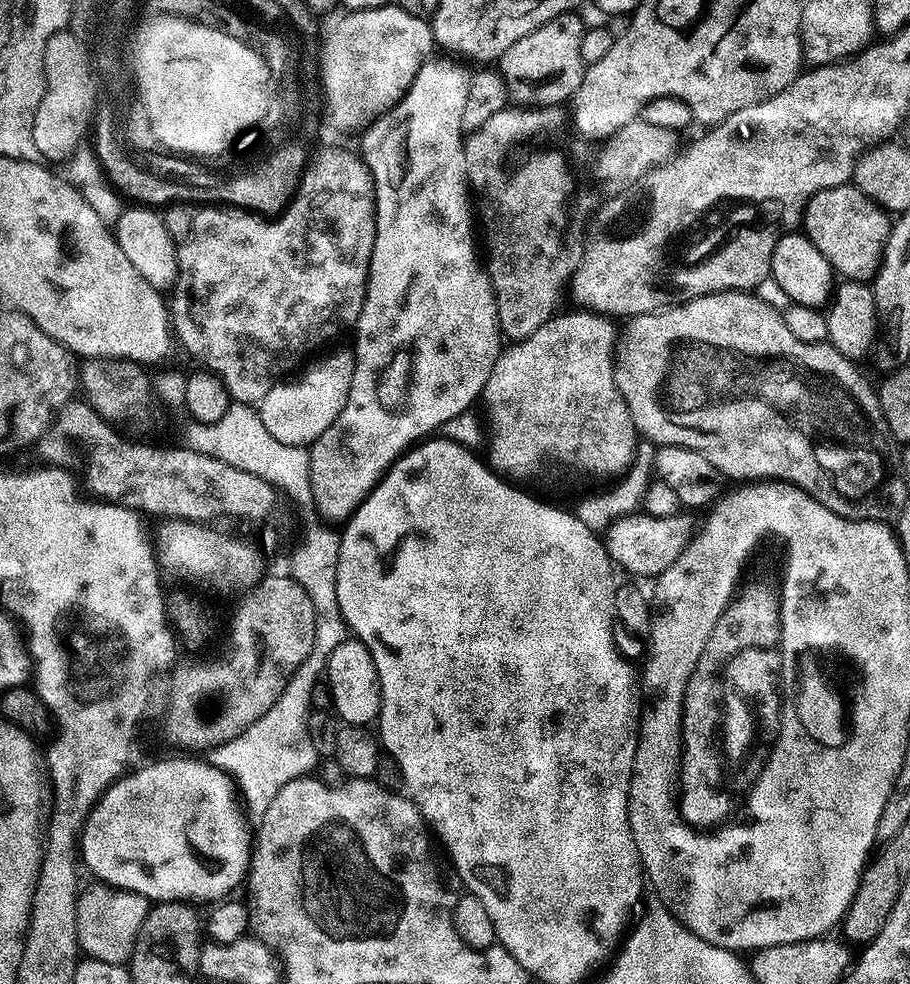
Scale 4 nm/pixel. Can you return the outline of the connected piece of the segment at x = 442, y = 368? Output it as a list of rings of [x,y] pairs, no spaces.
[[[429,58],[418,70],[414,82],[408,87],[403,98],[394,107],[376,117],[371,124],[363,129],[364,137],[360,140],[359,155],[372,176],[376,187],[376,237],[372,261],[368,271],[368,289],[362,306],[362,314],[358,318],[354,335],[356,335],[355,360],[353,362],[353,381],[350,382],[349,394],[341,412],[334,418],[332,425],[310,445],[310,478],[314,494],[315,511],[324,516],[333,516],[339,522],[347,521],[355,512],[356,507],[372,492],[381,476],[392,467],[399,456],[425,438],[431,437],[435,430],[443,429],[450,418],[458,418],[458,414],[469,411],[472,403],[481,399],[486,382],[490,378],[490,370],[494,370],[494,362],[502,351],[502,333],[496,317],[496,299],[492,293],[492,284],[488,273],[478,259],[478,244],[472,241],[474,232],[474,208],[470,203],[468,171],[466,170],[466,154],[464,153],[465,131],[462,126],[462,110],[466,110],[466,94],[470,94],[472,76],[463,68],[463,63],[452,58],[436,60]]]

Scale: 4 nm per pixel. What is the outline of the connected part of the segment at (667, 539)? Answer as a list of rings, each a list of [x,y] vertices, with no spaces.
[[[681,510],[670,518],[658,518],[647,514],[632,514],[621,518],[607,529],[606,547],[613,565],[625,568],[634,576],[655,578],[674,566],[678,558],[689,548],[693,540],[692,520],[687,511]]]

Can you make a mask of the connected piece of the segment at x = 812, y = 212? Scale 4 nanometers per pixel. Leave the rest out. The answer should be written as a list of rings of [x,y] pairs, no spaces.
[[[851,183],[822,190],[805,206],[803,235],[822,250],[822,258],[830,262],[833,273],[841,272],[844,280],[868,282],[875,277],[889,231],[890,220],[884,209]]]

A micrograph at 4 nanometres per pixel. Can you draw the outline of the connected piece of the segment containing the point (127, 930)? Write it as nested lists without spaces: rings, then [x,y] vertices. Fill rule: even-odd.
[[[92,882],[81,891],[76,909],[78,910],[78,942],[85,957],[127,965],[132,951],[140,937],[142,922],[146,922],[150,902],[142,894],[111,888],[109,884]]]

